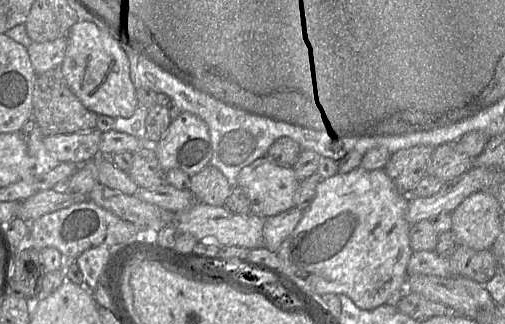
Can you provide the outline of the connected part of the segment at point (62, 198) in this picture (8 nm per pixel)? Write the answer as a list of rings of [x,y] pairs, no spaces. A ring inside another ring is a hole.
[[[54,189],[38,191],[21,203],[16,216],[26,222],[31,222],[45,214],[53,213],[56,210],[88,199],[88,195],[61,193]]]

